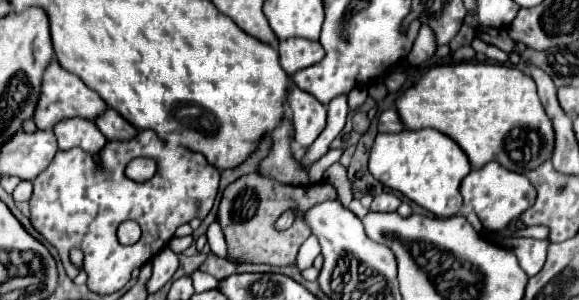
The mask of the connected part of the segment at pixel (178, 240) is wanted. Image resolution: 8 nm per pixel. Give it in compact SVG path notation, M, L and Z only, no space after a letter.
M185 236L185 237L176 237L169 242L168 246L170 249L176 253L180 254L184 252L187 248L190 247L190 245L194 242L193 236Z

